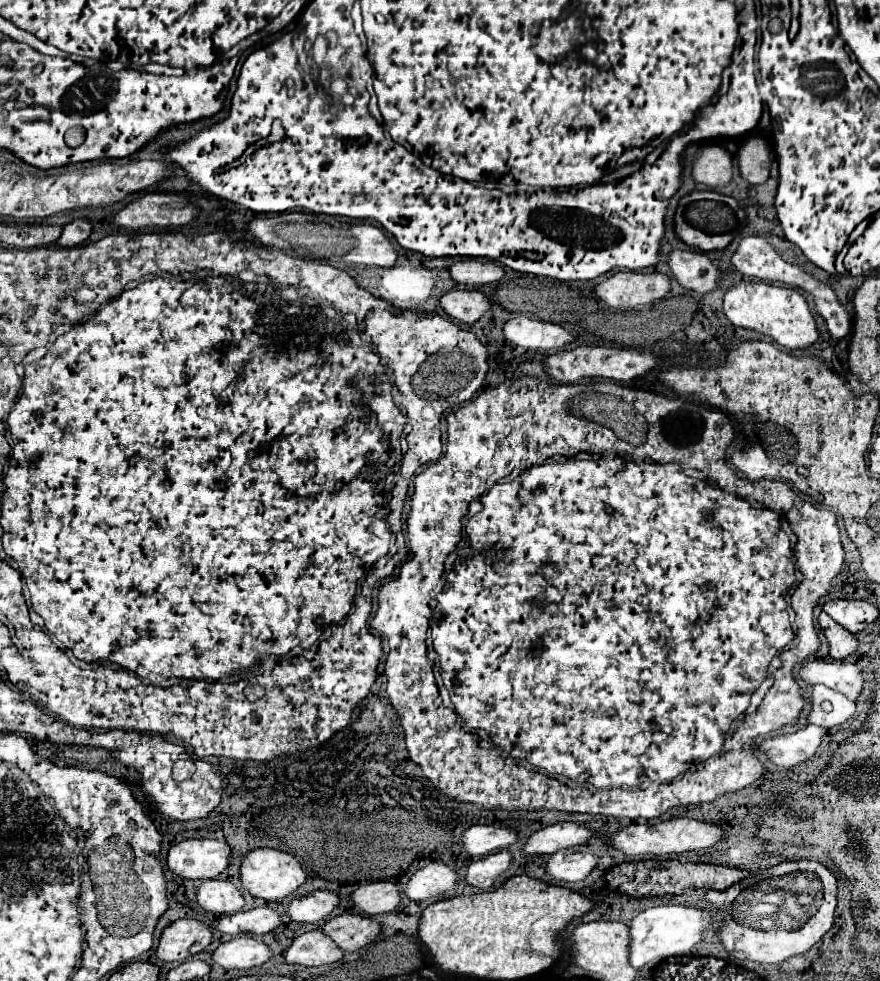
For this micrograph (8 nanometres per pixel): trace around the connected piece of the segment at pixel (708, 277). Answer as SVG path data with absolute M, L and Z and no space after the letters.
M673 249L667 257L667 267L669 267L673 279L677 279L679 285L685 289L705 295L717 287L719 269L701 251Z

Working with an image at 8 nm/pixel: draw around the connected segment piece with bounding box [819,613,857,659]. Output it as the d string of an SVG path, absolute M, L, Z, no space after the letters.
M827 613L819 615L819 627L829 643L829 657L831 659L845 659L857 649L857 639L845 627L835 623Z

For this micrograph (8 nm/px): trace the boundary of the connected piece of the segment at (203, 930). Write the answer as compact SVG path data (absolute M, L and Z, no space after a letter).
M179 919L167 925L161 933L157 959L163 963L181 963L187 957L203 951L211 943L211 927L195 919Z

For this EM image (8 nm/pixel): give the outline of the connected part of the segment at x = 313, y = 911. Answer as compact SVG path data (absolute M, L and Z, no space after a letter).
M313 891L305 897L295 897L287 907L287 915L293 921L317 923L323 917L327 917L337 905L339 905L339 897L335 893L331 893L331 891Z

